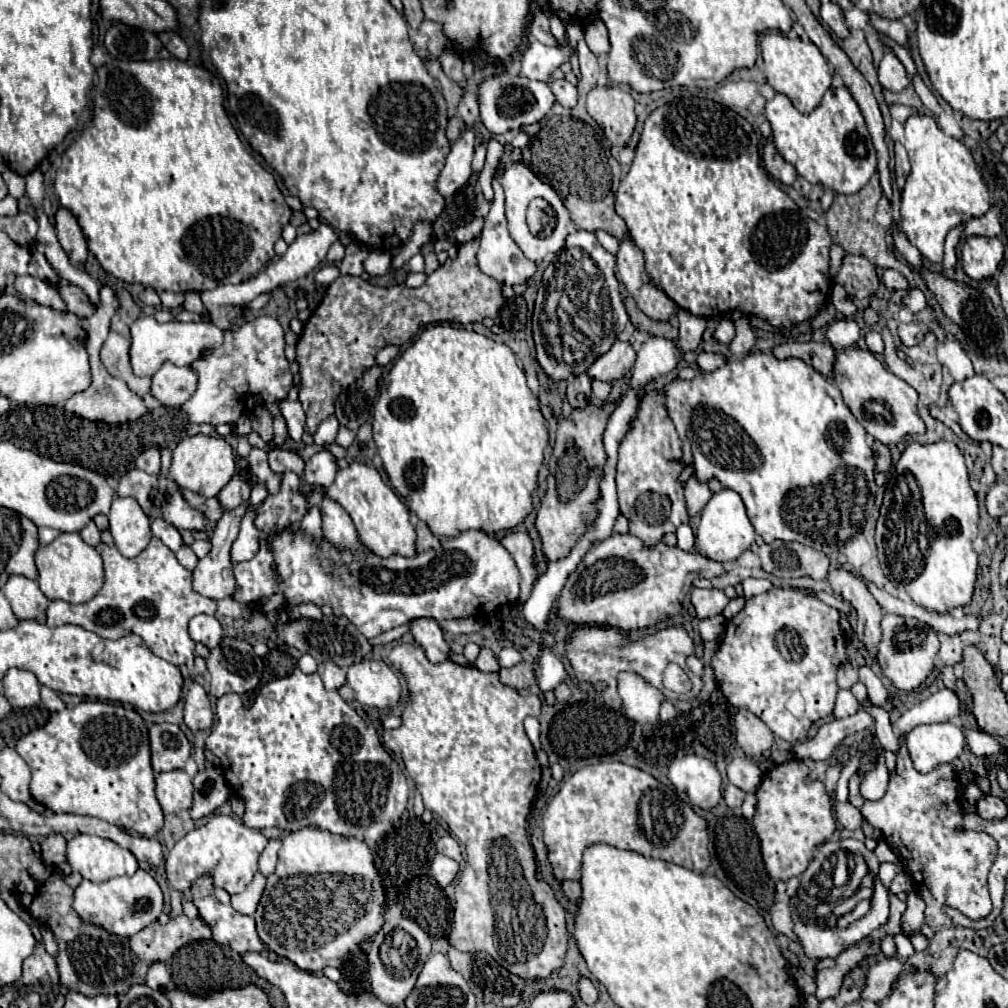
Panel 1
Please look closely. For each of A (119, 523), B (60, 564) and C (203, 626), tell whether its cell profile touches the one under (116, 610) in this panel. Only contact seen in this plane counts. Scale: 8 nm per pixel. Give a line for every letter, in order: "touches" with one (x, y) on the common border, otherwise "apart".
A: touches (136, 555)
B: touches (96, 593)
C: touches (190, 619)

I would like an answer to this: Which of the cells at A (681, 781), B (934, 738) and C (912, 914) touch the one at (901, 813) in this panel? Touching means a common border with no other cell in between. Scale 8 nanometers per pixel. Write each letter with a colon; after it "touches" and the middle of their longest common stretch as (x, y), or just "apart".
A: apart
B: touches (913, 764)
C: touches (923, 901)

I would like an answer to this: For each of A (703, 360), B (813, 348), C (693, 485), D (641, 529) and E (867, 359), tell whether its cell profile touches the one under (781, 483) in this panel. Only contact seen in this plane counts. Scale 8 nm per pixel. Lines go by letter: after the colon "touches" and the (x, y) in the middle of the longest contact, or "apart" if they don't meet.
A: touches (714, 369)
B: touches (803, 361)
C: touches (699, 480)
D: touches (674, 426)
E: touches (849, 408)

